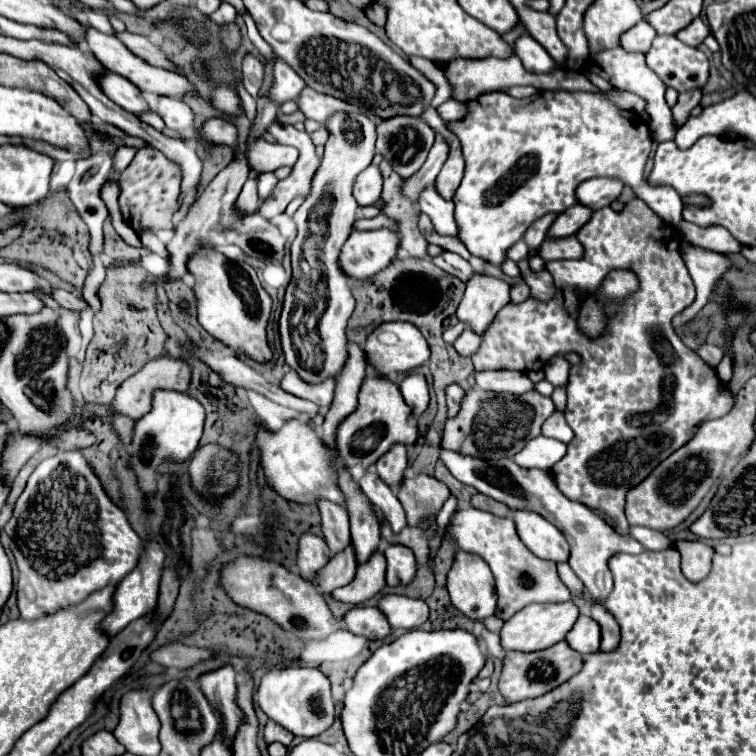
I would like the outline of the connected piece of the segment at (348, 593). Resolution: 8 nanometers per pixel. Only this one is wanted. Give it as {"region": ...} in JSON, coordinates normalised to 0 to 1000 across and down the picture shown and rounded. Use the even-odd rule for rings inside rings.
{"region":[[[497,728],[484,743],[474,746],[468,767],[452,778],[444,778],[439,788],[450,796],[463,799],[484,796],[511,775],[508,759],[511,759],[511,738],[503,728]]]}

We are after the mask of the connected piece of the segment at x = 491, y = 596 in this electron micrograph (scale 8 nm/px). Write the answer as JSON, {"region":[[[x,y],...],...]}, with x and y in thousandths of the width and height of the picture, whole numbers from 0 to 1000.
{"region":[[[603,728],[593,757],[598,799],[624,820],[640,820],[656,807],[656,783],[646,746],[627,733]]]}

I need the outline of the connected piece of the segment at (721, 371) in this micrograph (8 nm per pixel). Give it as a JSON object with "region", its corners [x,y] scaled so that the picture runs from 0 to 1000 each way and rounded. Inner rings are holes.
{"region":[[[964,468],[958,470],[954,479],[947,484],[947,492],[950,492],[952,508],[958,508],[958,513],[963,513],[963,505],[966,505],[970,495],[970,478]]]}

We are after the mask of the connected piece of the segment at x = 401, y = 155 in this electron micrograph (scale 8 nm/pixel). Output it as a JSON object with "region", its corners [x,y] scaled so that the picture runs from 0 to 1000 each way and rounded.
{"region":[[[548,153],[511,156],[511,159],[500,161],[497,177],[500,177],[497,201],[503,201],[505,209],[511,209],[519,217],[521,228],[526,228],[529,235],[534,235],[534,238],[548,233],[558,222],[558,217],[561,217],[561,212],[566,206],[566,198],[571,196],[574,183],[577,183],[574,172],[563,164],[563,159],[561,156],[548,156]]]}

